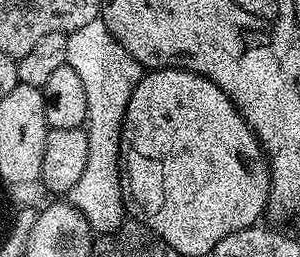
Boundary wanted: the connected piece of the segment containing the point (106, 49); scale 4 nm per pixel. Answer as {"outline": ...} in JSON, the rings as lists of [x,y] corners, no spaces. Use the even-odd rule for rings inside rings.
{"outline":[[[101,18],[88,21],[88,25],[69,32],[66,40],[68,41],[66,63],[72,69],[76,69],[80,81],[84,81],[84,94],[88,96],[88,113],[84,127],[90,136],[88,169],[84,169],[84,177],[80,177],[80,181],[76,181],[76,185],[68,193],[68,201],[77,211],[84,213],[84,217],[90,222],[91,231],[98,235],[107,235],[120,229],[120,225],[128,215],[122,169],[122,122],[126,116],[128,101],[132,101],[132,89],[136,89],[136,85],[142,80],[144,68],[136,61],[136,57],[132,57],[132,53],[128,53],[128,49],[124,49],[120,41],[116,41],[116,37],[112,37],[108,25],[103,23]]]}

